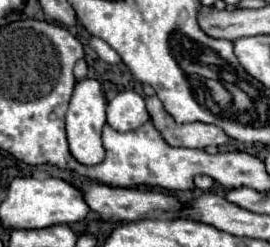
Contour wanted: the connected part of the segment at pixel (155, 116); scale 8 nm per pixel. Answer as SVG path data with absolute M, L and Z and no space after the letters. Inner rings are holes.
M156 96L146 98L146 110L150 114L152 124L162 134L164 142L170 146L206 148L206 146L222 146L228 142L228 136L214 124L204 124L204 122L176 124Z

